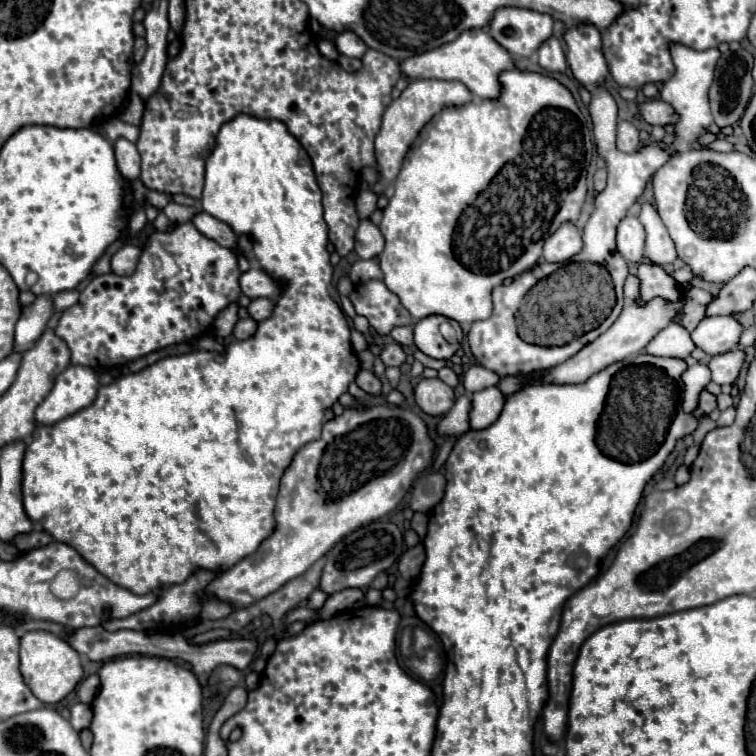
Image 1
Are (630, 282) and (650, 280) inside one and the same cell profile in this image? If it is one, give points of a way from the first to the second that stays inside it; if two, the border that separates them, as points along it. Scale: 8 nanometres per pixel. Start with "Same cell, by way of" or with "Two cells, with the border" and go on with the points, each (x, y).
Two cells, with the border (632, 303), (637, 298), (640, 287), (638, 277), (634, 272)

